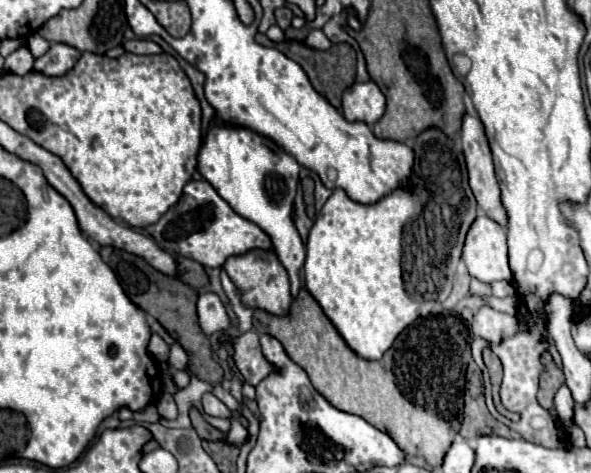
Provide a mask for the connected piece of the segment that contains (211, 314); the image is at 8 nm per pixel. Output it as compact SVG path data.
M205 292L199 296L197 300L197 314L199 314L199 324L203 334L211 336L219 330L229 328L229 316L225 312L223 302L219 300L217 294L213 292Z

